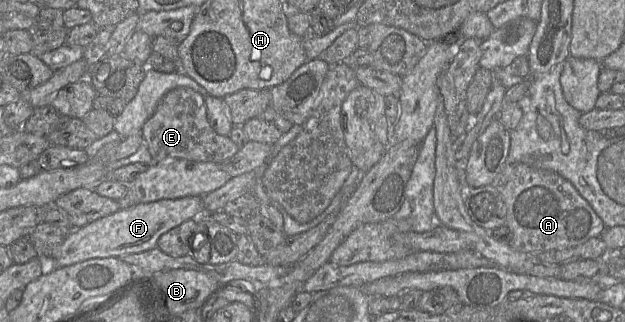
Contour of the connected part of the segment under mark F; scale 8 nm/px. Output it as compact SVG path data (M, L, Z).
M191 196L178 199L162 199L150 203L139 203L128 209L97 219L79 229L69 232L53 261L54 268L70 266L96 258L119 258L138 254L157 247L159 238L183 222L204 216L202 197Z

